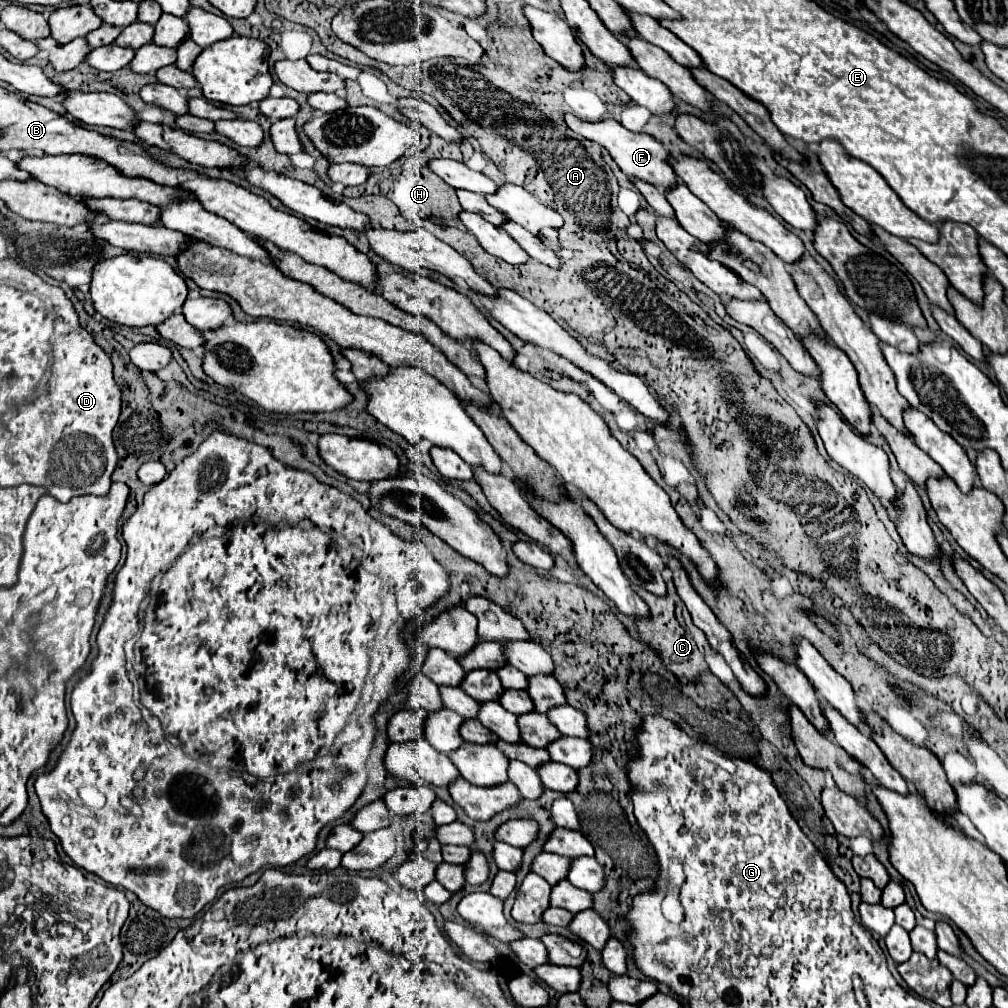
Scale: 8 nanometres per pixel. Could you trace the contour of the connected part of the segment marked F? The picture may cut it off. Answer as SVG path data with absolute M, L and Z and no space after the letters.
M565 113L565 123L569 125L569 129L573 129L575 133L579 133L581 137L589 139L589 141L597 141L599 145L603 145L611 157L615 159L615 163L619 165L619 169L629 175L629 181L639 189L639 193L645 197L645 201L655 209L657 215L667 215L667 217L675 217L675 213L671 211L671 205L665 201L665 195L661 191L667 191L669 187L673 187L677 183L677 177L673 175L673 167L667 163L667 159L671 157L669 151L665 149L663 143L655 141L651 135L647 133L631 133L627 131L621 123L613 121L613 119L603 119L597 123L591 121L583 121L571 113Z

